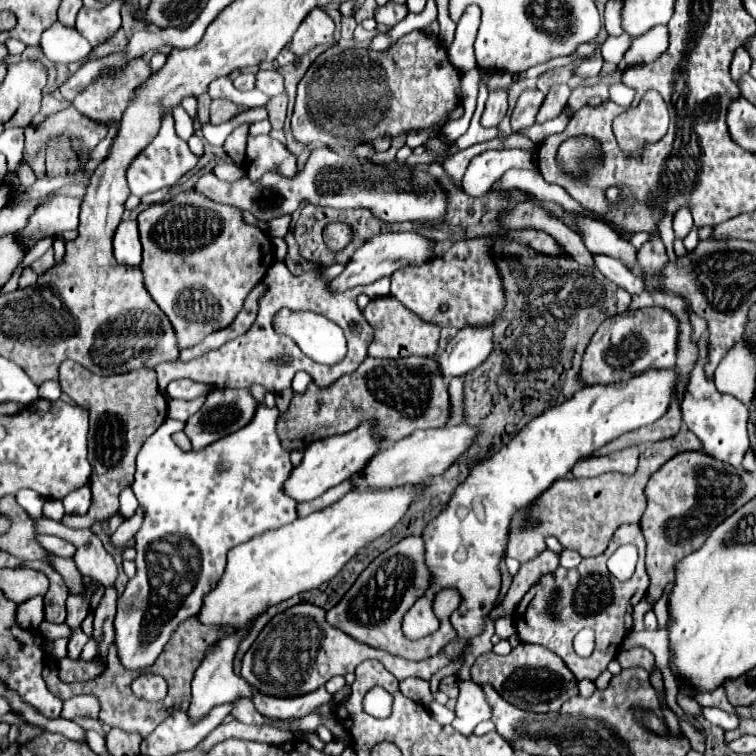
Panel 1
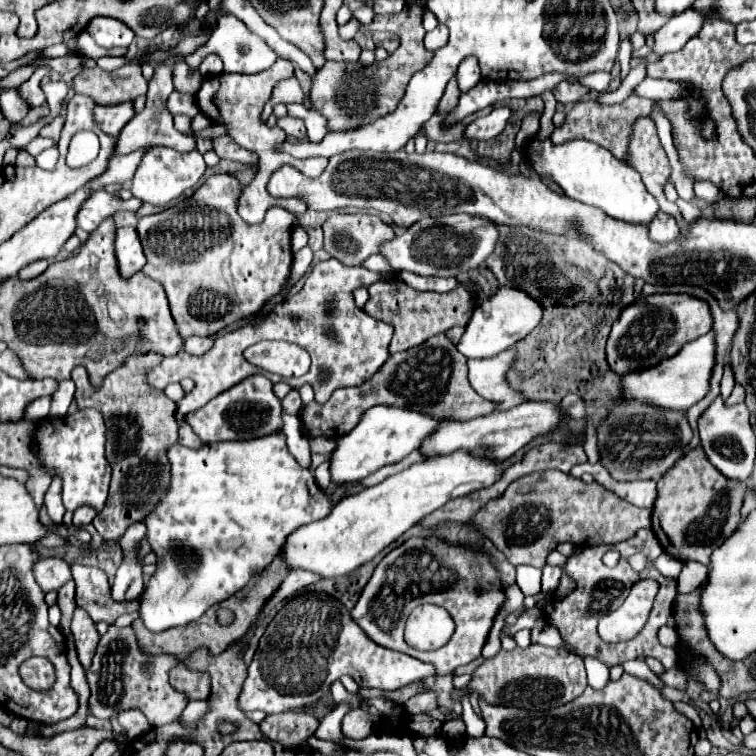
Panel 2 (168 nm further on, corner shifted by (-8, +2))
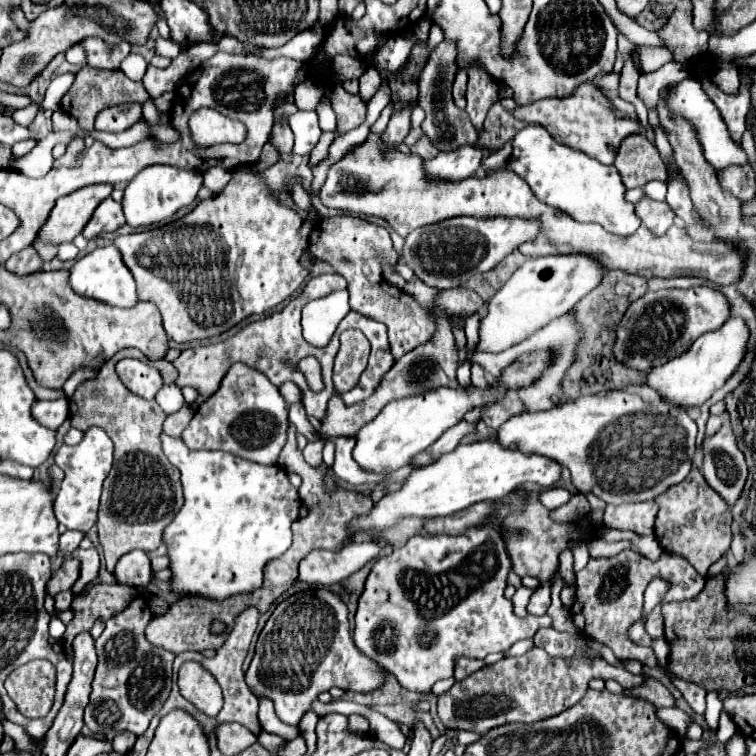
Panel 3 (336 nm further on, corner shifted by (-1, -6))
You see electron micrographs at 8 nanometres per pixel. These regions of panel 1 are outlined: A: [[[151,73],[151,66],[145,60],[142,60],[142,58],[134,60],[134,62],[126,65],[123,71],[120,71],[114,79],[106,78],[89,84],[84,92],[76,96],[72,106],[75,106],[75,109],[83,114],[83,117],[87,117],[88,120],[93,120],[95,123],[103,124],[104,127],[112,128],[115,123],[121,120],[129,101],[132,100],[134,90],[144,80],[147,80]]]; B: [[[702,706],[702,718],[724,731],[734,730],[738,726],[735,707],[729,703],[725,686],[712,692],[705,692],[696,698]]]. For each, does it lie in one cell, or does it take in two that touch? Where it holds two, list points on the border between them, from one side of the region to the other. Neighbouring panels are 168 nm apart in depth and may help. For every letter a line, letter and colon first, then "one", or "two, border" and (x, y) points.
A: one
B: two, border (702, 707), (718, 707), (733, 713)

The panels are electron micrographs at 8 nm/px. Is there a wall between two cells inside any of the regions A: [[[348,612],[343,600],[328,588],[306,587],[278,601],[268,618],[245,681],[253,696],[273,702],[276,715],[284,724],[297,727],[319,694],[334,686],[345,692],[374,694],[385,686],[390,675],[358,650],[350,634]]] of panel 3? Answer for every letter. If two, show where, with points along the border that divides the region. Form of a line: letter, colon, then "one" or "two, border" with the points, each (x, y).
A: one

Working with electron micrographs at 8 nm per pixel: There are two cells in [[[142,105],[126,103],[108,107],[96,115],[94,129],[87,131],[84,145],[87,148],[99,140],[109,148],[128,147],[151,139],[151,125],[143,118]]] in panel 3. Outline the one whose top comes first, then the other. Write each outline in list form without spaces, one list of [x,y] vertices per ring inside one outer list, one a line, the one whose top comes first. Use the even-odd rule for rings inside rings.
[[[139,103],[108,107],[96,115],[94,129],[100,132],[123,132],[143,119],[142,111],[142,105]]]
[[[145,118],[133,124],[131,128],[123,130],[123,132],[100,132],[99,130],[87,131],[84,137],[84,145],[87,148],[94,144],[94,140],[99,140],[106,144],[109,148],[122,148],[128,147],[145,139],[151,139],[151,125],[145,120]]]

